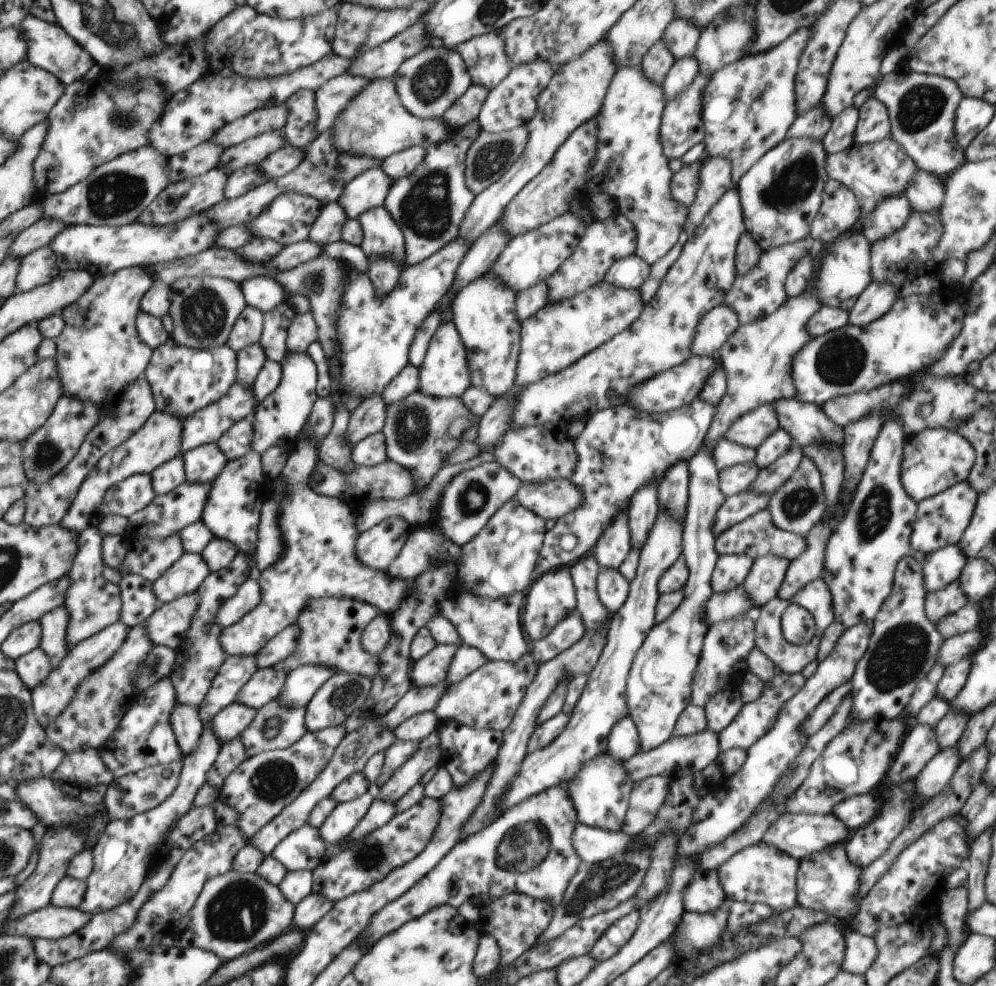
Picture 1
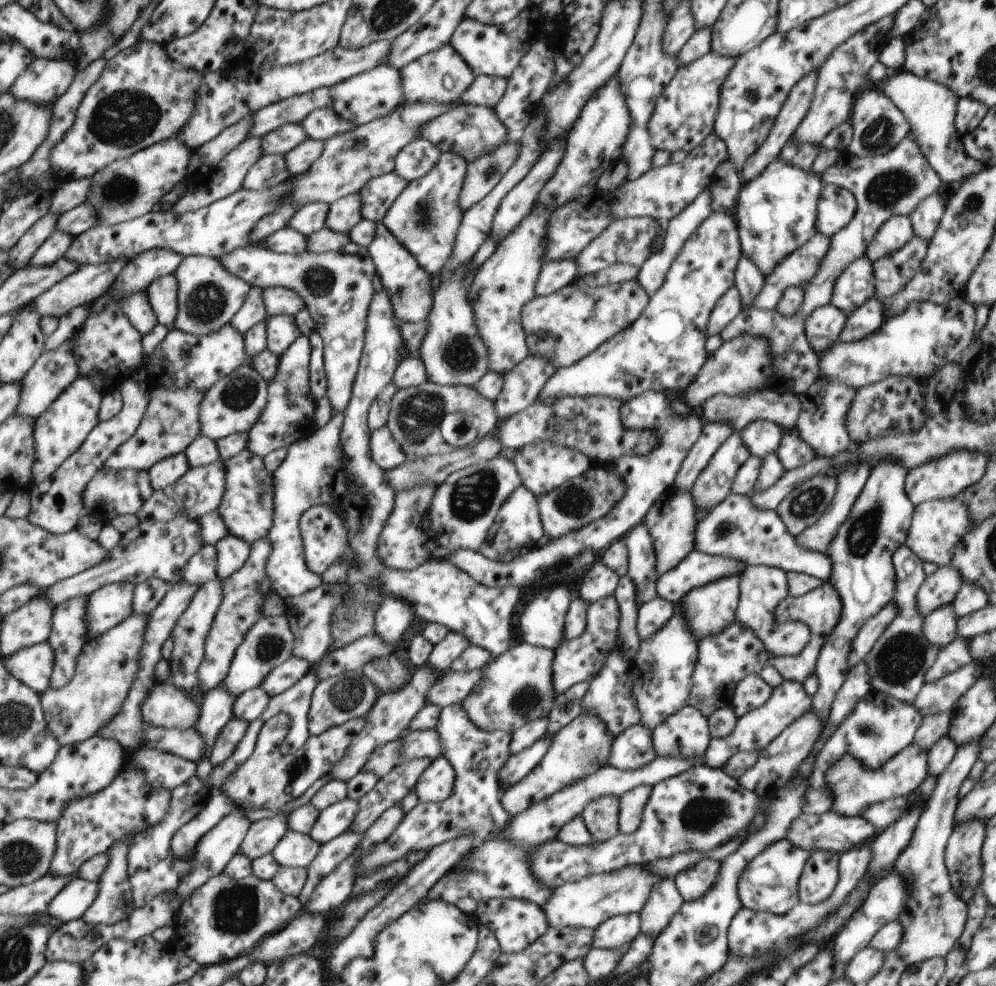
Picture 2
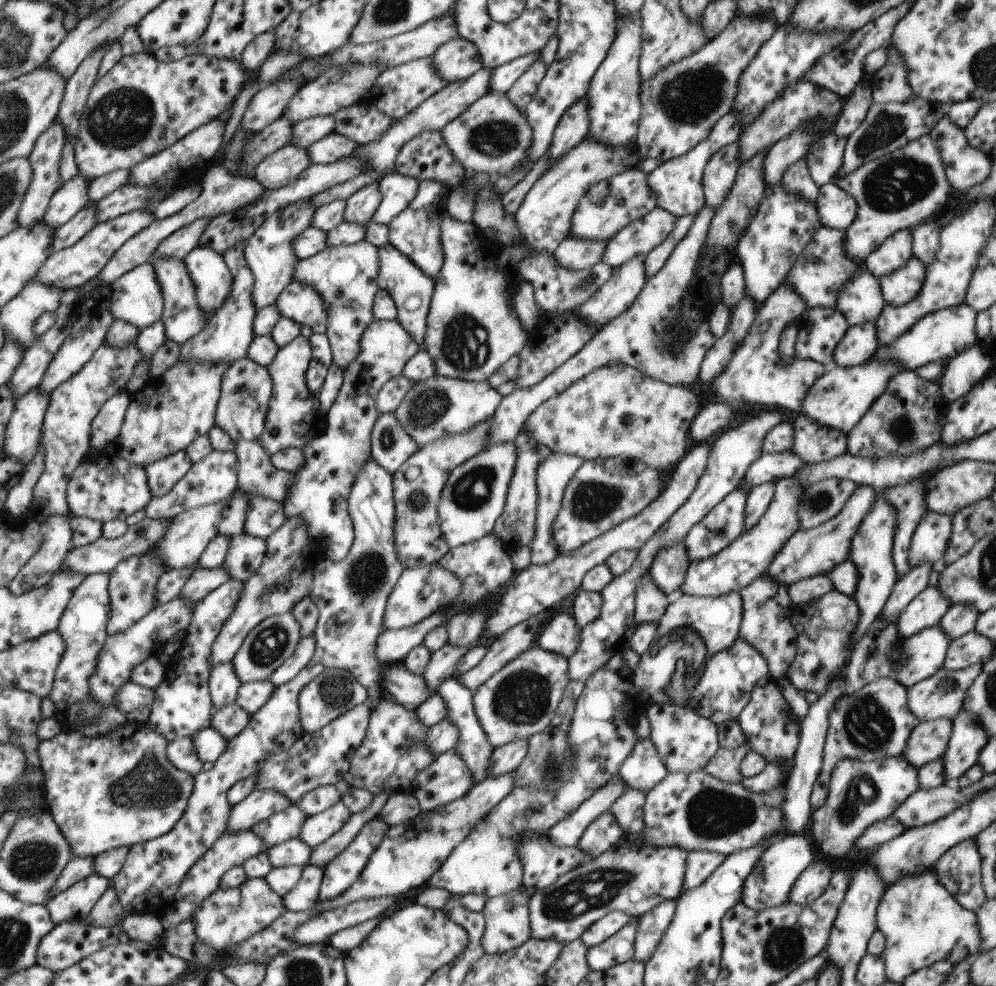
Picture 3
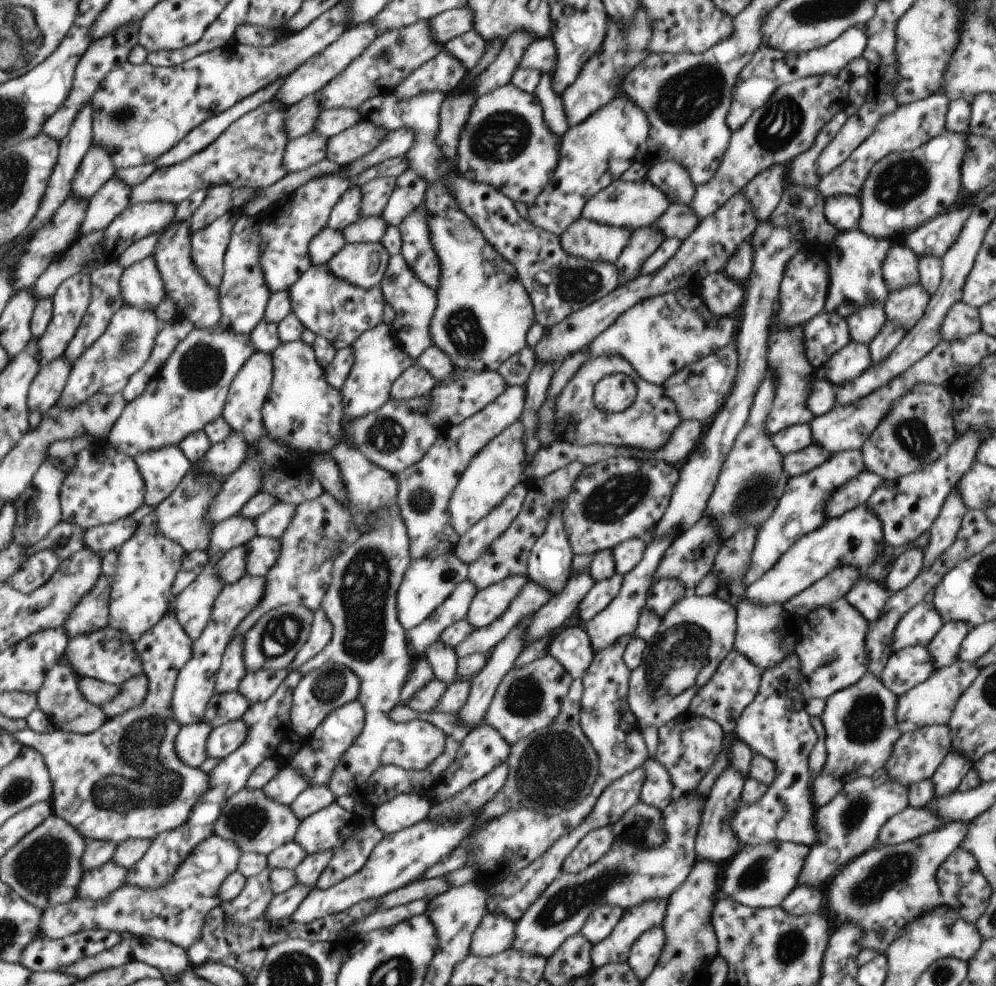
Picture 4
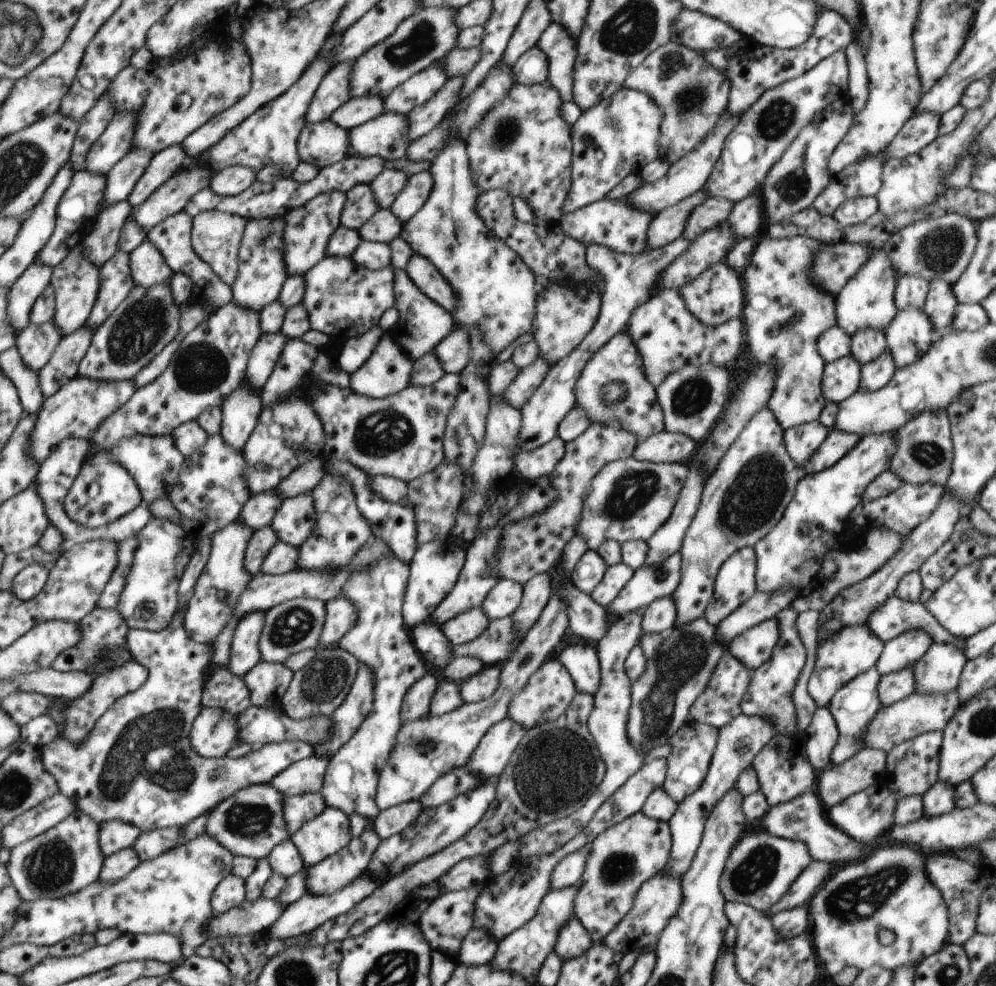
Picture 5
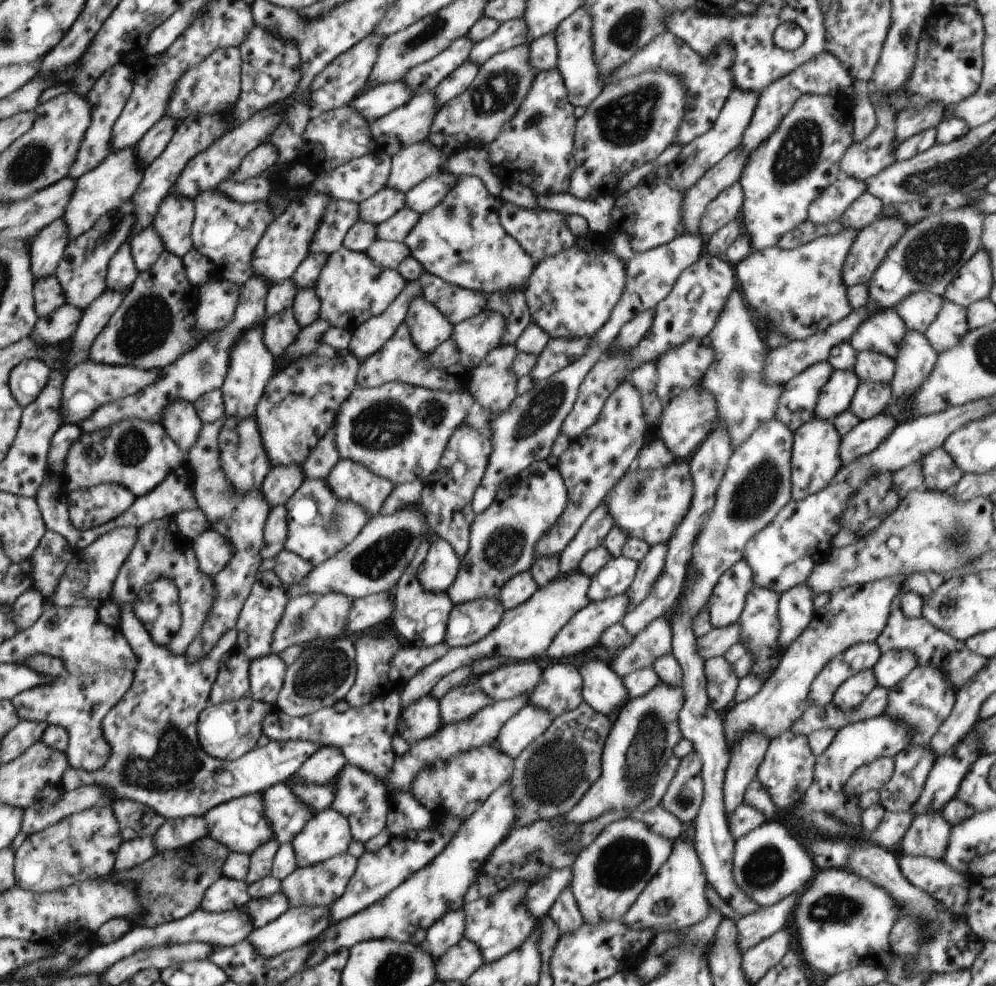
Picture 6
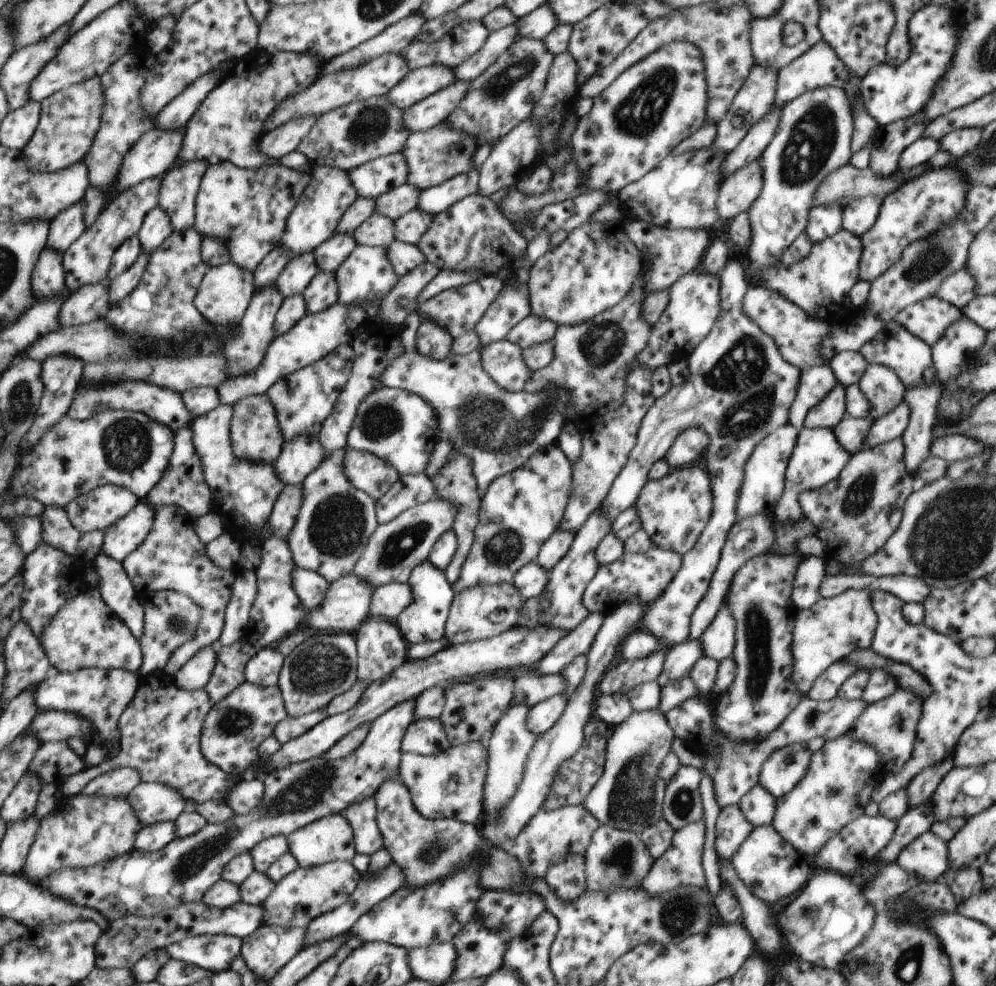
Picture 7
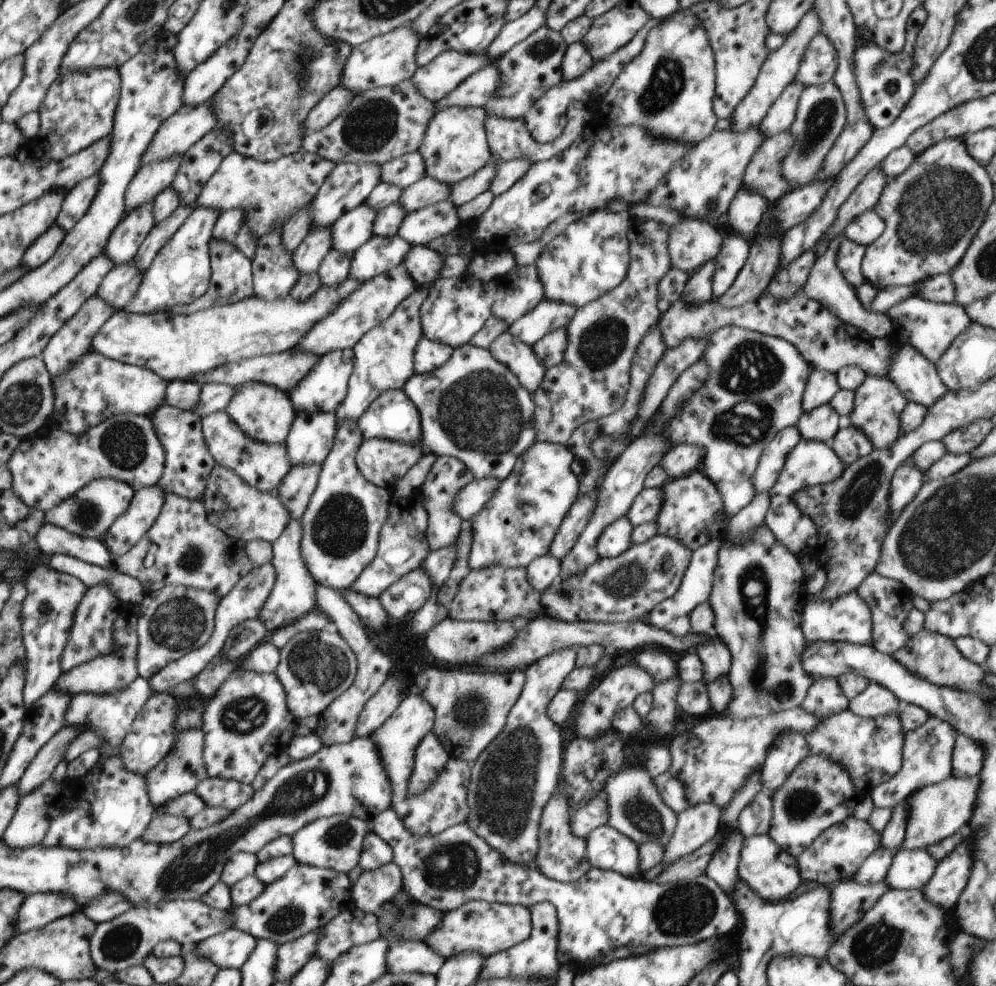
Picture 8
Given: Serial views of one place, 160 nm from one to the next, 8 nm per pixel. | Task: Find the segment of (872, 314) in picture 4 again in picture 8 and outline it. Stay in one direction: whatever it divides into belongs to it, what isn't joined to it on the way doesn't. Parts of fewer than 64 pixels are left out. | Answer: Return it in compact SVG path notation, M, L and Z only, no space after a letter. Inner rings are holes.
M867 376L855 390L854 406L848 424L863 431L876 450L889 449L903 435L900 430L900 413L907 404L906 397L888 377Z

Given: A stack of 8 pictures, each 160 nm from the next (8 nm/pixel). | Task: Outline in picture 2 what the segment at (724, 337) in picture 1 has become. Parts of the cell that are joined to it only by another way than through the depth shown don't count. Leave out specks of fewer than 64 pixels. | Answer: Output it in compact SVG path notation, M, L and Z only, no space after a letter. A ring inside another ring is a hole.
M732 285L715 304L709 316L707 324L707 338L714 334L719 334L724 330L724 327L734 320L738 313L742 310L741 296L737 286Z

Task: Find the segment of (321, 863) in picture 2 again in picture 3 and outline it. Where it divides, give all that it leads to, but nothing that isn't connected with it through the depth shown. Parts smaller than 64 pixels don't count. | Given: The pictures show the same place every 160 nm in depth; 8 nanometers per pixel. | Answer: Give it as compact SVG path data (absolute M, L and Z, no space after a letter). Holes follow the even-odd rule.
M306 865L296 886L283 896L283 903L288 911L303 913L314 909L319 900L319 890L324 878L324 867Z

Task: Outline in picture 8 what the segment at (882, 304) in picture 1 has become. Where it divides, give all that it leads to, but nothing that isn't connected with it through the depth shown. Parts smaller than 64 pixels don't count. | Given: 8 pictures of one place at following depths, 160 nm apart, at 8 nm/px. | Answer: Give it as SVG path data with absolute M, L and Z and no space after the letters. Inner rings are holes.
M826 403L804 413L795 427L804 440L830 443L842 424L839 414L832 408L832 405Z

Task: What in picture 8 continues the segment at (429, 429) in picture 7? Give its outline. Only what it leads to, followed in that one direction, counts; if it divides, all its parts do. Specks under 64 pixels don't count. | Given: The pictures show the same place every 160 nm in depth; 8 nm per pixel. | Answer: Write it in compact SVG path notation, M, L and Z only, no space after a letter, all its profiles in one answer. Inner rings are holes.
M403 389L389 390L373 400L357 425L364 439L376 437L421 444L420 413Z

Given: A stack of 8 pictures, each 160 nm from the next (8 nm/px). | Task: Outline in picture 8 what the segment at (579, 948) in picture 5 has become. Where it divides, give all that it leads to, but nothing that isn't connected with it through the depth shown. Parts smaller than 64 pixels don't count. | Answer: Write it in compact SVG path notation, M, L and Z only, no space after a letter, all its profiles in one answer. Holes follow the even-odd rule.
M559 783L551 799L543 808L539 824L539 853L537 854L536 868L549 879L563 883L574 882L582 878L591 867L587 857L587 844L584 838L576 836L570 826L571 810L565 784Z

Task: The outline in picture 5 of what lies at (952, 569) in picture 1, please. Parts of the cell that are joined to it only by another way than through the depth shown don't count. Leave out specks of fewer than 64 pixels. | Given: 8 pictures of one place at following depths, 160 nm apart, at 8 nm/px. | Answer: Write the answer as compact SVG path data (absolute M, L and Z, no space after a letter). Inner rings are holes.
M923 630L910 631L885 642L882 654L875 667L881 675L913 667L933 643L931 636Z

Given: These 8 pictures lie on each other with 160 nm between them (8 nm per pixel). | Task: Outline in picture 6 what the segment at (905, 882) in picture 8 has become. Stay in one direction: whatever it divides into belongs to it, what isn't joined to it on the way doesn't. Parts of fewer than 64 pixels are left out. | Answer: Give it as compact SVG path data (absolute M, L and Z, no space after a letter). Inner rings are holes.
M941 811L922 813L912 821L900 842L903 856L944 858L950 826L940 814Z

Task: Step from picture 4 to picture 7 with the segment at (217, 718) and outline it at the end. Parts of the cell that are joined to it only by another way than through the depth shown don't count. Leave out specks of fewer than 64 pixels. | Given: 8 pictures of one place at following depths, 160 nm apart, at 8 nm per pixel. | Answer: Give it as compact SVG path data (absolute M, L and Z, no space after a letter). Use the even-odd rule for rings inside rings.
M243 638L231 645L220 646L217 650L216 664L205 689L213 704L228 696L245 680L246 663L258 650Z

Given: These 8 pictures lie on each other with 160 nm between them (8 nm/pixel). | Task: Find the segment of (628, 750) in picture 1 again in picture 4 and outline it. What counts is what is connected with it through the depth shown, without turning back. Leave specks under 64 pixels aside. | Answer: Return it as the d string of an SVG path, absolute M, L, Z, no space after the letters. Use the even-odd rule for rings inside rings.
M650 757L642 768L646 771L646 780L641 788L640 801L662 812L677 793L669 772L663 764Z

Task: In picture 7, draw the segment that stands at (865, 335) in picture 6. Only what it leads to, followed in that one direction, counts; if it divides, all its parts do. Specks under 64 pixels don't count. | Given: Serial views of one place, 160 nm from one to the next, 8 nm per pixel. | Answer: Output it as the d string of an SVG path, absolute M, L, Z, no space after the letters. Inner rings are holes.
M894 320L890 321L884 330L871 341L864 344L859 353L864 356L868 364L884 365L886 368L892 369L896 376L899 376L906 389L930 385L937 374L934 368L931 346L920 338L916 338Z

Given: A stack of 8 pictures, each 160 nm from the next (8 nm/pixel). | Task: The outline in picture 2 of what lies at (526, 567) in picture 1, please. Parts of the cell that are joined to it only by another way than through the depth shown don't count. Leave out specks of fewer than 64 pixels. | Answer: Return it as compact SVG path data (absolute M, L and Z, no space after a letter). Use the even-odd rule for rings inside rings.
M521 484L502 503L494 524L489 530L489 535L478 551L486 558L505 563L535 548L536 541L540 540L542 536L544 536L544 532L537 496Z

